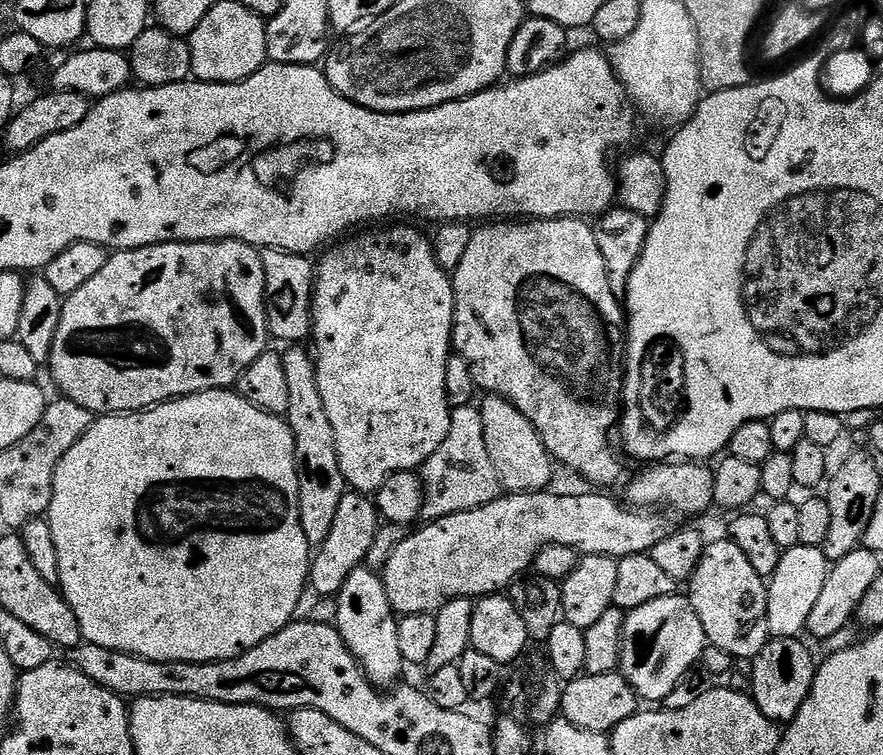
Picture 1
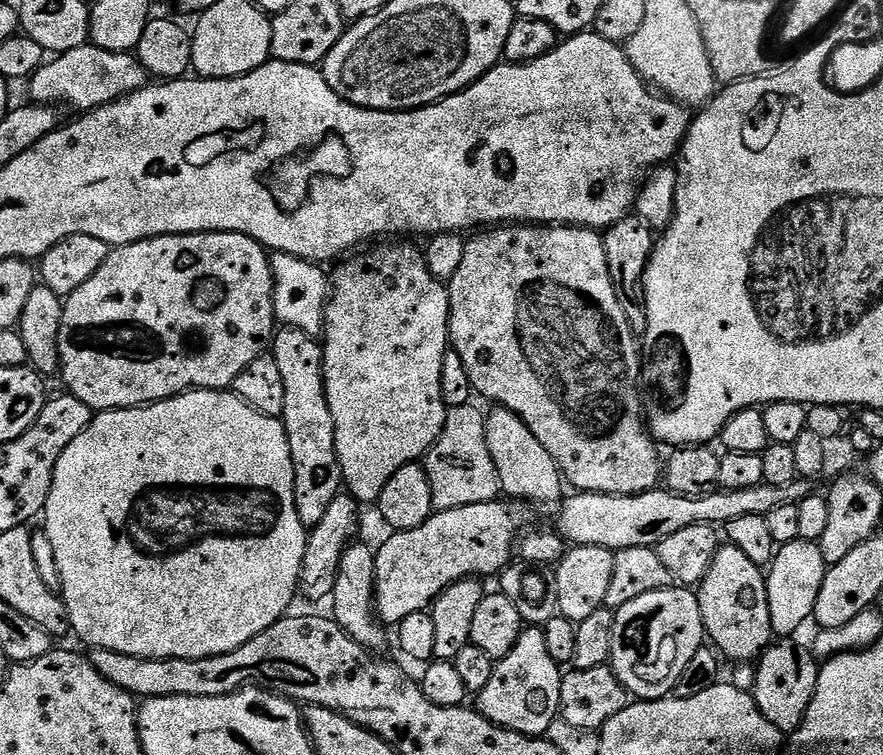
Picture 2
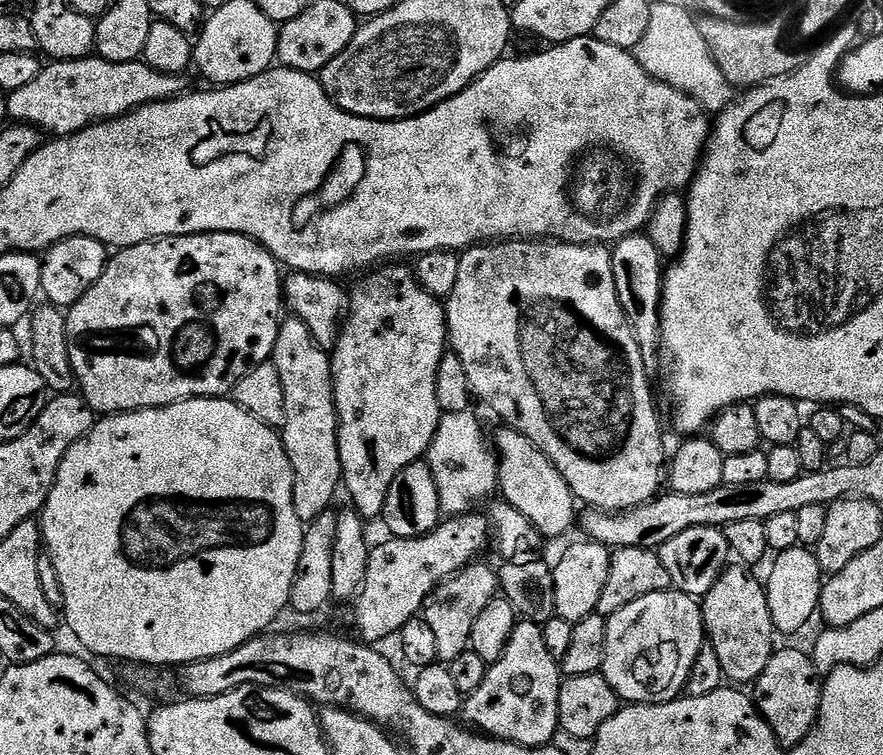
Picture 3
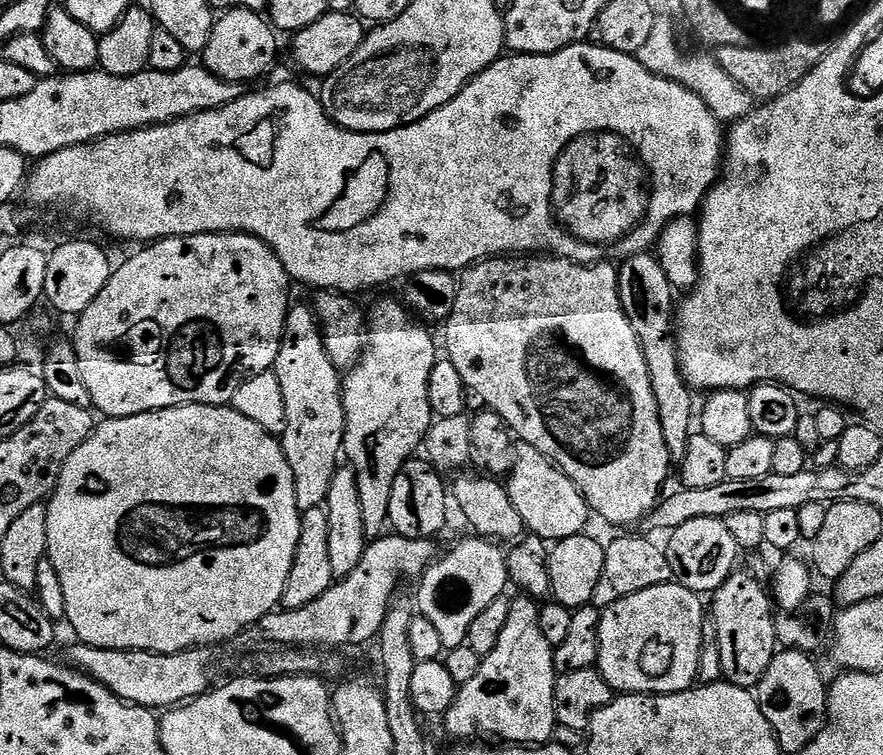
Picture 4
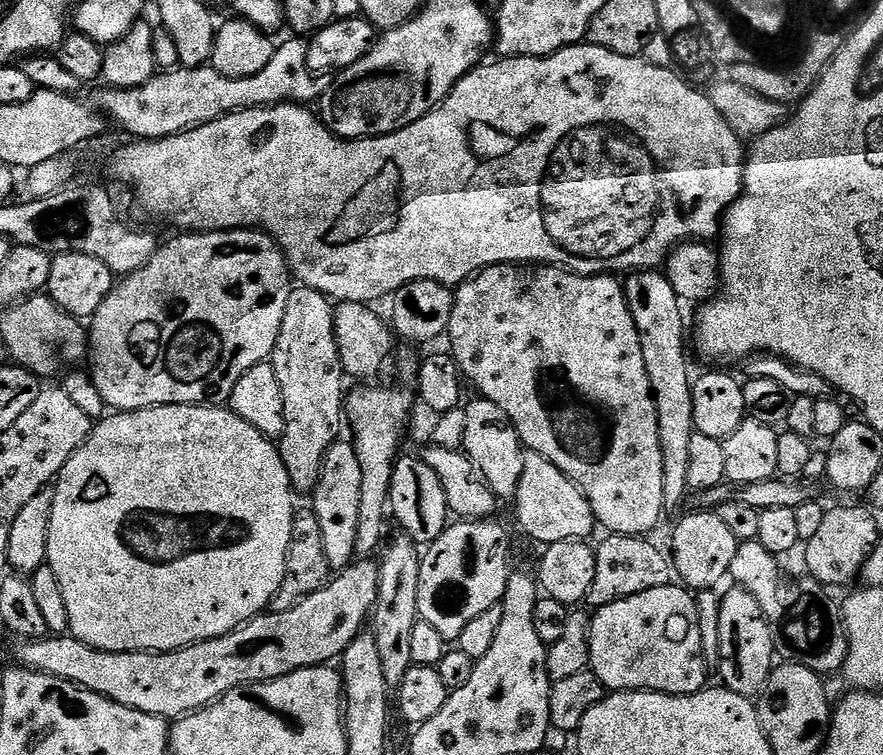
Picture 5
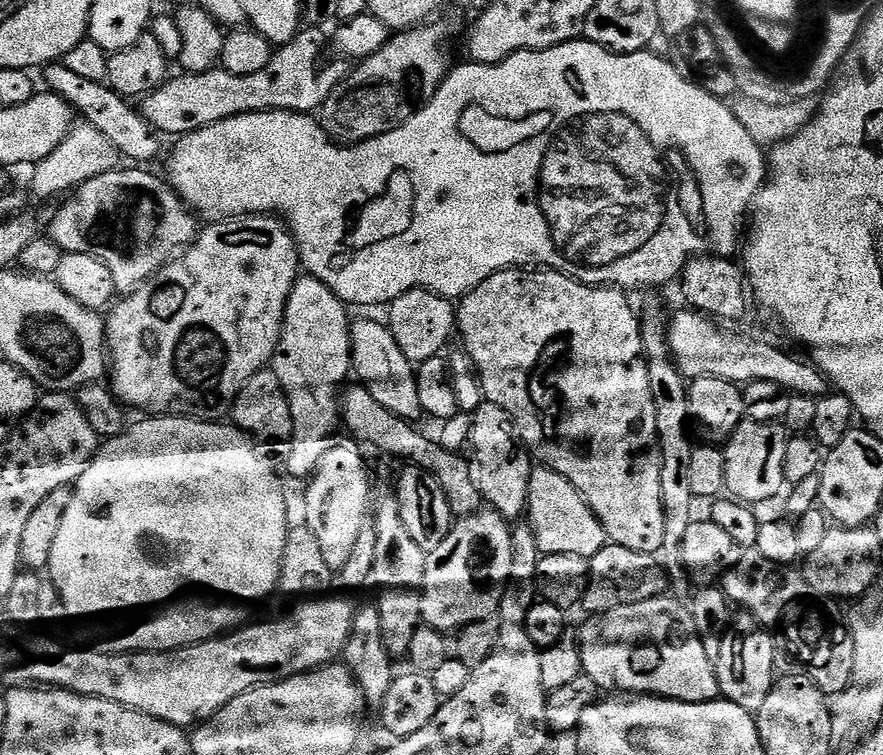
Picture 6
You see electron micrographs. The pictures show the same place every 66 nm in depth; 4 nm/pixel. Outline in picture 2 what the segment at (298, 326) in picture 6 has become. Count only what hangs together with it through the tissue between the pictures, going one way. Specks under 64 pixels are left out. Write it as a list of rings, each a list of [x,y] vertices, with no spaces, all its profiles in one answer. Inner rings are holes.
[[[281,327],[270,345],[270,354],[278,362],[282,383],[286,389],[283,422],[290,442],[290,458],[294,462],[294,498],[298,518],[304,527],[312,529],[322,522],[330,502],[342,492],[340,463],[336,453],[334,414],[326,402],[324,385],[324,350],[319,339],[308,336],[297,328]]]

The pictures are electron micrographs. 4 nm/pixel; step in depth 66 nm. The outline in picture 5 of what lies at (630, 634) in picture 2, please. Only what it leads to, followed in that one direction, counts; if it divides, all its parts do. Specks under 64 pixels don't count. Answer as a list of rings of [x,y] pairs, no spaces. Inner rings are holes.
[[[670,583],[664,588],[646,590],[630,598],[622,598],[604,608],[595,609],[588,627],[591,671],[612,692],[664,692],[668,696],[693,696],[709,683],[709,665],[704,662],[701,612],[696,609],[696,596],[687,587]]]

